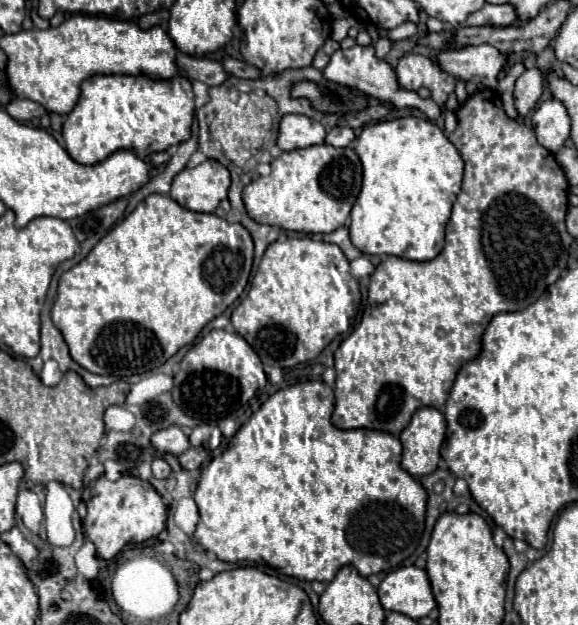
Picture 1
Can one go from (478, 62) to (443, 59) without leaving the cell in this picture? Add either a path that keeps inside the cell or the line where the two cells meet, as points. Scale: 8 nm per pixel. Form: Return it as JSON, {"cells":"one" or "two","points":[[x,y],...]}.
{"cells":"one","points":[[475,58]]}

